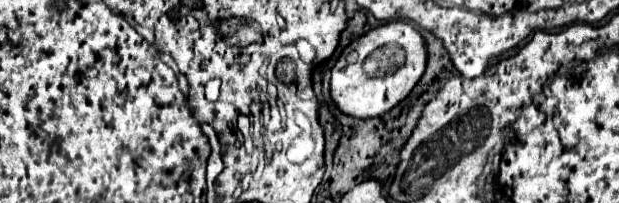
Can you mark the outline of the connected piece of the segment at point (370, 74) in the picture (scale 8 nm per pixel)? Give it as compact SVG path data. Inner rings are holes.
M405 21L385 23L355 37L331 69L331 101L337 109L355 119L379 117L403 101L425 71L427 49L419 31Z

